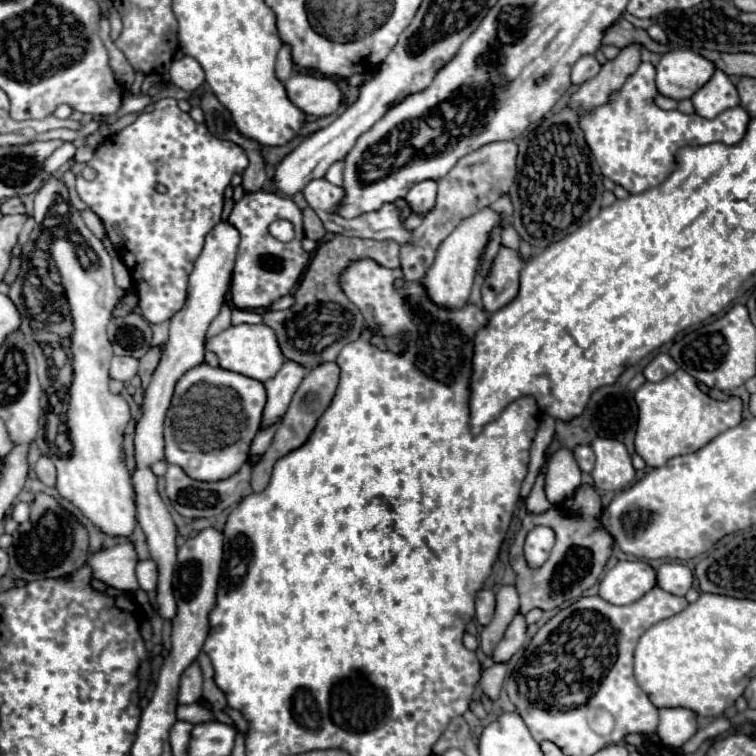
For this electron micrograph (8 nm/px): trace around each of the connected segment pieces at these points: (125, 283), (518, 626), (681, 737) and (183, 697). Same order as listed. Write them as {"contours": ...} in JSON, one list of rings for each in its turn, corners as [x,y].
{"contours":[[[[108,236],[102,238],[102,244],[104,244],[104,248],[108,248],[108,254],[112,256],[112,266],[114,266],[114,278],[116,278],[116,284],[118,284],[120,288],[128,290],[128,288],[132,286],[132,278],[130,278],[128,268],[122,264],[122,260],[120,260],[120,256],[118,256],[114,244],[108,240]]],[[[518,612],[512,618],[512,624],[508,624],[500,644],[496,646],[496,650],[492,654],[492,660],[494,662],[506,662],[506,660],[510,660],[512,654],[516,654],[516,650],[522,648],[524,638],[526,638],[526,616]]],[[[662,708],[658,736],[664,744],[680,748],[698,730],[696,714],[688,708]]],[[[192,662],[180,680],[180,692],[178,692],[178,702],[180,704],[192,704],[202,698],[202,670],[198,662]]]]}

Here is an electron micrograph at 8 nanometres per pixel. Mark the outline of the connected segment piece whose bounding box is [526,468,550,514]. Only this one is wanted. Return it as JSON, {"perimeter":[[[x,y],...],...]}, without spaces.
{"perimeter":[[[540,468],[538,476],[536,476],[536,482],[532,486],[532,492],[526,500],[526,510],[534,512],[534,514],[540,514],[540,512],[546,512],[548,508],[550,508],[550,502],[544,496],[544,478],[542,478],[542,468]]]}

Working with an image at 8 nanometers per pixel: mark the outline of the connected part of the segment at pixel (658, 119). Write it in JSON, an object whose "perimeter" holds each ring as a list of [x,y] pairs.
{"perimeter":[[[642,62],[638,66],[638,70],[628,76],[628,80],[622,84],[620,90],[612,92],[612,96],[608,96],[608,104],[596,106],[596,108],[578,108],[576,116],[578,116],[578,124],[584,130],[584,140],[588,144],[588,148],[592,150],[602,174],[606,178],[610,178],[614,184],[620,184],[624,190],[628,190],[630,194],[640,194],[648,188],[654,188],[658,184],[662,184],[670,172],[674,170],[674,154],[678,152],[678,148],[684,146],[702,146],[702,144],[710,144],[710,142],[722,142],[722,144],[736,144],[742,140],[746,126],[748,126],[748,112],[740,106],[730,108],[726,112],[722,112],[720,116],[706,120],[698,114],[682,114],[678,110],[662,110],[654,100],[658,96],[658,88],[656,88],[656,68],[650,62]]]}

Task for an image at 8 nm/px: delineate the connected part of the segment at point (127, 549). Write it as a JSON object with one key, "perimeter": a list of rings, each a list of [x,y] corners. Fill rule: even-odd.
{"perimeter":[[[124,540],[108,550],[96,552],[86,562],[92,568],[92,578],[124,592],[138,590],[134,568],[138,564],[136,550],[130,540]]]}

